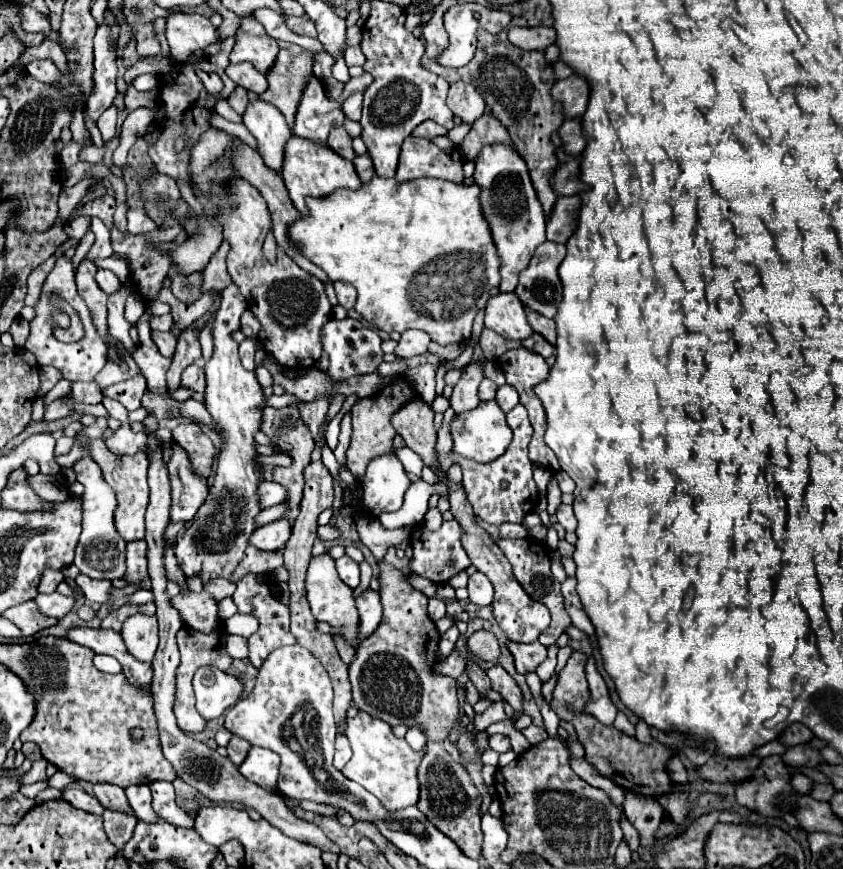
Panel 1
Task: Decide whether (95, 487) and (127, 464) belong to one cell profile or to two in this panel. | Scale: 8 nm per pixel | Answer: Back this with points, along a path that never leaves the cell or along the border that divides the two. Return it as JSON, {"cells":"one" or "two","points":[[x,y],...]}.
{"cells":"two","points":[[72,468],[74,463],[78,461],[78,458],[84,455],[90,455],[100,466],[104,481],[116,494],[117,507],[114,511],[114,522]]}

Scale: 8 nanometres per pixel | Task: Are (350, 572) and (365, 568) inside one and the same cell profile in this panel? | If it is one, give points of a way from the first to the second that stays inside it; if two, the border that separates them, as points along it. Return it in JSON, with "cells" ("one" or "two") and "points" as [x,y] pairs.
{"cells":"two","points":[[353,590],[356,589],[361,582],[359,564]]}

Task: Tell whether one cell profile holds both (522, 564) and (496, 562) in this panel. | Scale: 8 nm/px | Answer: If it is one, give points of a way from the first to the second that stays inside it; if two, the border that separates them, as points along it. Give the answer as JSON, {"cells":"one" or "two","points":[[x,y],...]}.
{"cells":"two","points":[[497,543],[497,546],[510,562],[514,577],[522,586],[522,589],[534,601],[547,605],[547,608],[550,610],[551,620]]}

